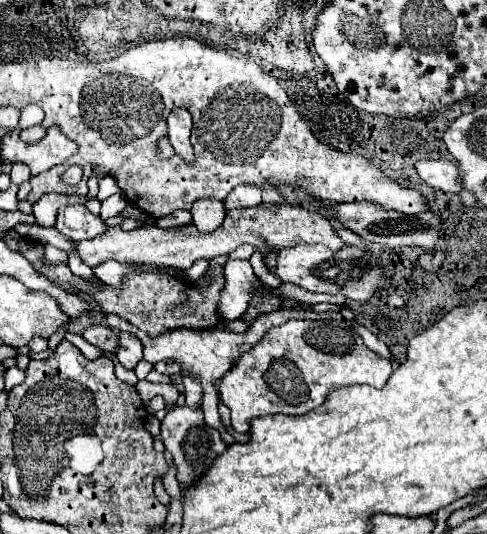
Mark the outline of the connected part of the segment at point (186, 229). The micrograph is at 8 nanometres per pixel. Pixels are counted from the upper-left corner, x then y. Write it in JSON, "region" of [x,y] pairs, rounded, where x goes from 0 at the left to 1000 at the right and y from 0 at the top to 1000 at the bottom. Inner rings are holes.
{"region":[[[540,380],[520,391],[478,391],[466,395],[458,418],[437,434],[409,434],[398,419],[351,429],[326,425],[285,425],[273,433],[248,433],[244,425],[224,425],[207,444],[191,451],[162,451],[158,474],[166,485],[195,500],[220,485],[236,485],[244,493],[318,493],[368,507],[384,507],[405,485],[437,485],[450,478],[474,474],[495,455],[515,459],[561,459],[561,466],[602,463],[614,455],[659,455],[676,466],[700,466],[700,448],[684,436],[680,418],[647,395],[634,395],[618,384],[598,388],[565,388],[556,380]]]}

